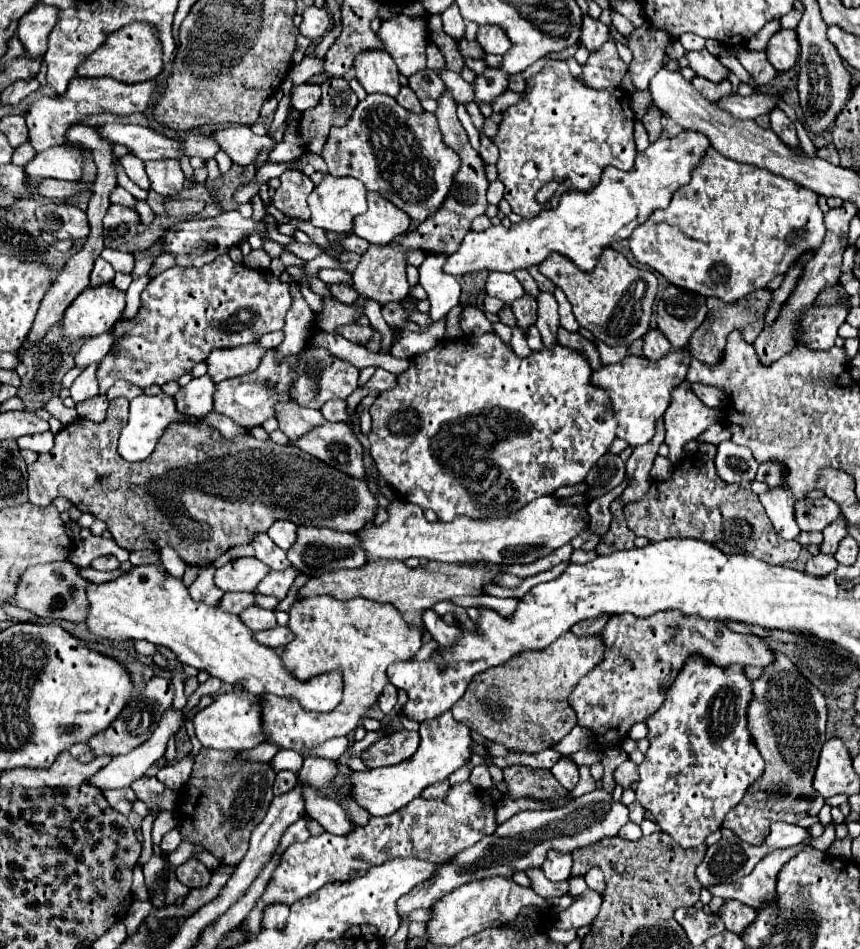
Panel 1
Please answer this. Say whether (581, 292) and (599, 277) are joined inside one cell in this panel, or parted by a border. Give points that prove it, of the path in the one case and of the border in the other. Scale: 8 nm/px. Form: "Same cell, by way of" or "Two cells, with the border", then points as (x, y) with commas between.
Same cell, by way of (587, 290)

